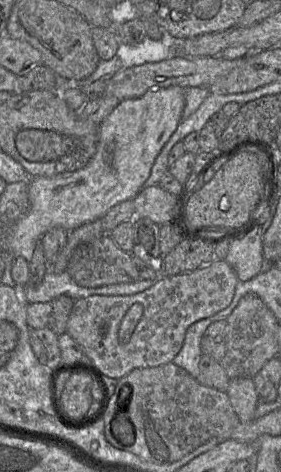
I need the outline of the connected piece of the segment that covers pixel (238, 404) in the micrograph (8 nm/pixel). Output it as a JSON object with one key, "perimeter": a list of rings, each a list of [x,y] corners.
{"perimeter":[[[240,377],[231,379],[226,393],[240,422],[255,419],[259,397],[253,378]]]}

